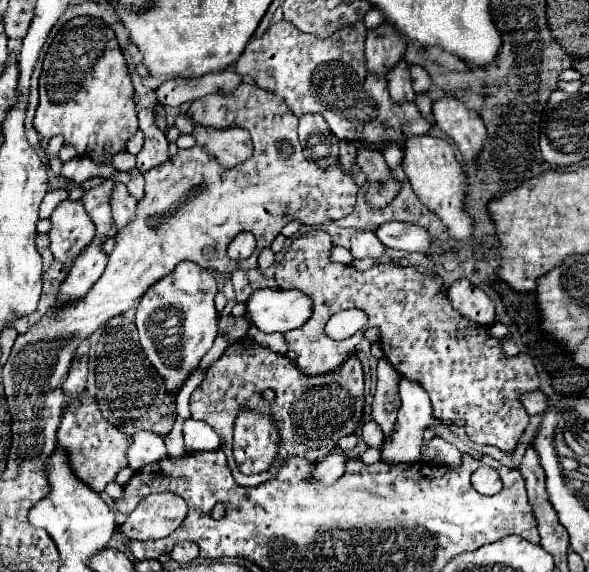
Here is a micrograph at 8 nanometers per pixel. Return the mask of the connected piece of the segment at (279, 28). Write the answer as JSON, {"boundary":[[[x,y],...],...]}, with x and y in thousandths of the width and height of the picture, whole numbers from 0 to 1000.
{"boundary":[[[477,33],[443,61],[430,65],[399,124],[423,131],[443,156],[463,156],[480,173],[501,205],[518,198],[548,201],[569,240],[579,247],[620,247],[633,257],[657,250],[688,250],[691,240],[722,236],[732,215],[722,212],[705,180],[667,180],[657,159],[657,142],[633,135],[620,121],[616,72],[623,47],[616,37],[569,54],[562,65],[535,65],[501,51],[491,37]]]}

